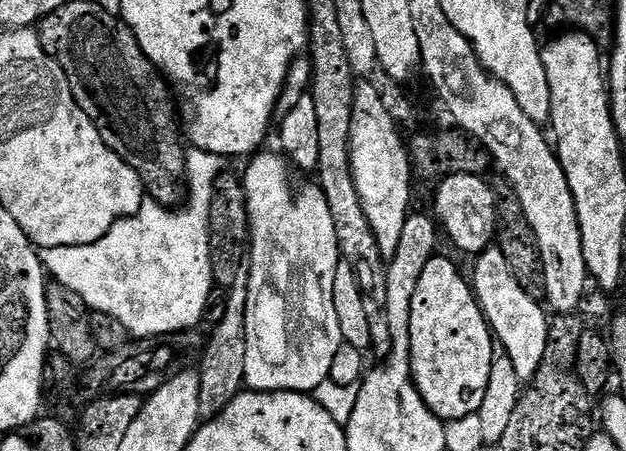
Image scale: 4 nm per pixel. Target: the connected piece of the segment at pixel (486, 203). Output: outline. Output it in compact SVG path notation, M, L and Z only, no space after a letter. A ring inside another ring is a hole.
M451 174L438 183L435 194L434 217L447 229L456 248L471 256L483 253L497 238L497 202L495 206L495 194L487 180L478 174Z

